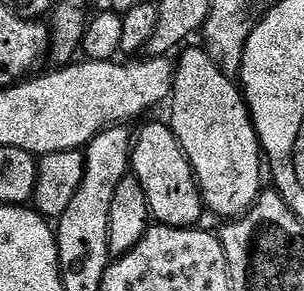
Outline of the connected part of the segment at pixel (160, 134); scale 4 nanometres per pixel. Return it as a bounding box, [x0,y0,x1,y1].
[131,123,203,228]

